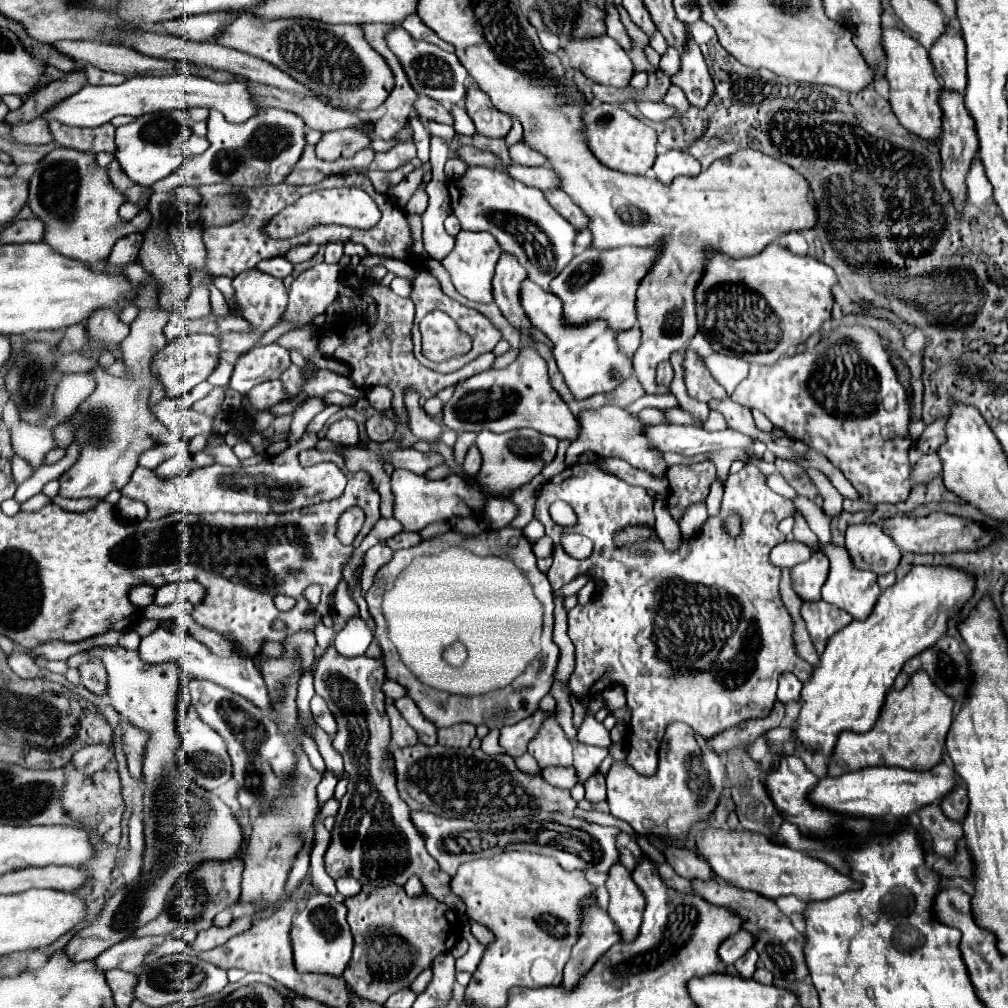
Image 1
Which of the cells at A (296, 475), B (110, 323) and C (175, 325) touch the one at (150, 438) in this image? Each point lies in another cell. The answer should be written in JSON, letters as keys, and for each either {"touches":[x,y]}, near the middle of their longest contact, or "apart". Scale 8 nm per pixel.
{"A":{"touches":[130,477]},"B":{"touches":[126,335]},"C":{"touches":[163,328]}}

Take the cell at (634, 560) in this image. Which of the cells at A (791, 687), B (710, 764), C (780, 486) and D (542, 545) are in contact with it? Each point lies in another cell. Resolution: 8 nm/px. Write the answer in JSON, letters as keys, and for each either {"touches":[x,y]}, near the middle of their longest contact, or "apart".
{"A":{"touches":[781,675]},"B":{"touches":[660,743]},"C":{"touches":[776,491]},"D":{"touches":[553,545]}}

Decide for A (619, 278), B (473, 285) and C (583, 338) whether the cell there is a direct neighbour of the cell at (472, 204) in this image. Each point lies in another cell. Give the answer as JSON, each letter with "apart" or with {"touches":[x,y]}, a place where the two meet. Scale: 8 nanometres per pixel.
{"A":{"touches":[559,272]},"B":{"touches":[489,233]},"C":{"touches":[538,285]}}

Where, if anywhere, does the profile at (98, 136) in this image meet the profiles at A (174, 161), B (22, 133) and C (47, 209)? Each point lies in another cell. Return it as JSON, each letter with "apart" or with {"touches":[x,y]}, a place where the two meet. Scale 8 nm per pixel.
{"A":{"touches":[114,140]},"B":{"touches":[50,131]},"C":{"touches":[77,149]}}

